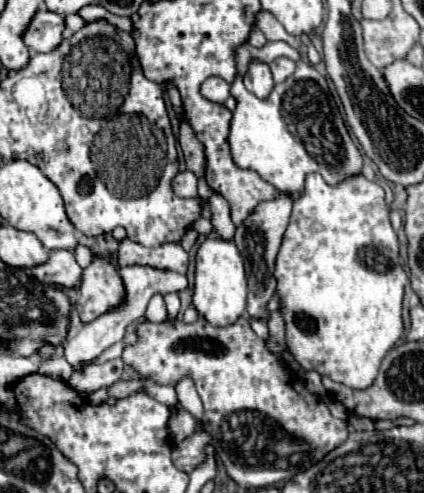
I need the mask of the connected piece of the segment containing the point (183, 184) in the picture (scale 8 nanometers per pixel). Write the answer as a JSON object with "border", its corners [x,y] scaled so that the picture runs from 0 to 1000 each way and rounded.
{"border":[[[434,345],[434,349],[415,353],[406,381],[410,381],[410,394],[425,398],[425,402],[462,402],[467,398],[462,373],[467,373],[462,357],[448,345]]]}

